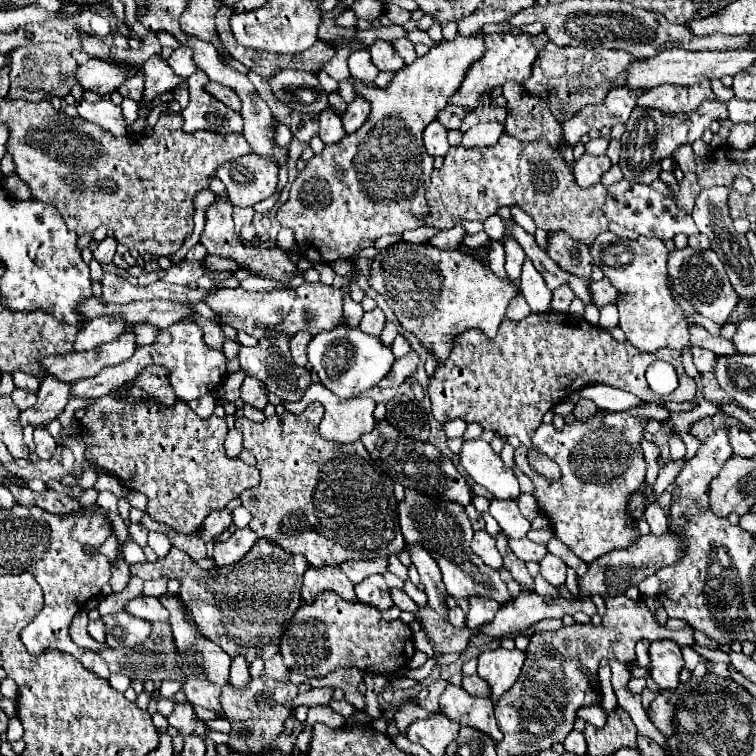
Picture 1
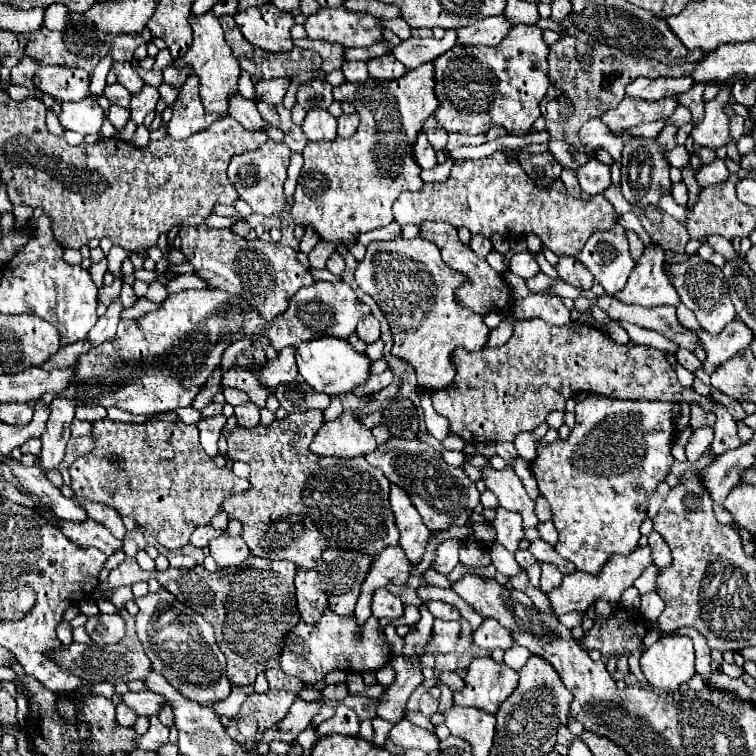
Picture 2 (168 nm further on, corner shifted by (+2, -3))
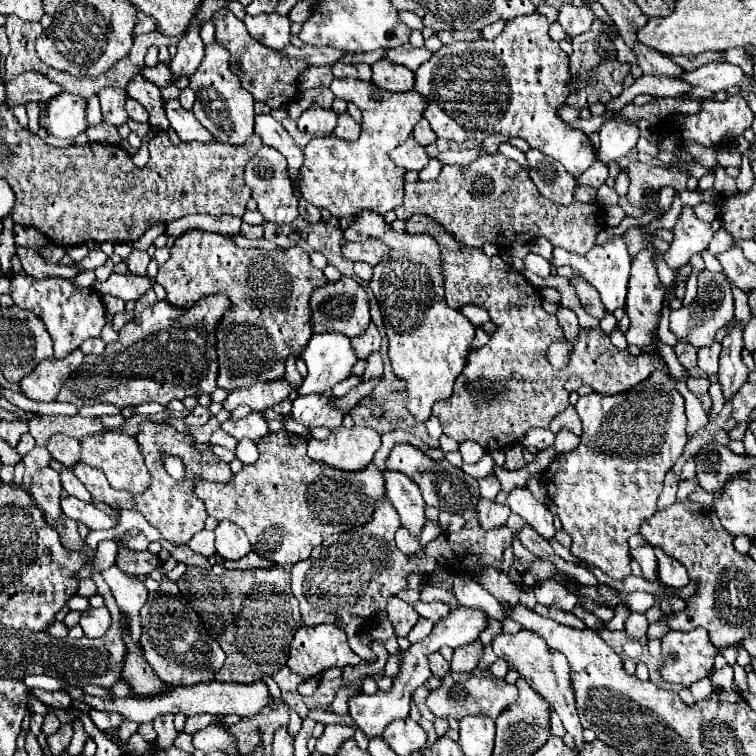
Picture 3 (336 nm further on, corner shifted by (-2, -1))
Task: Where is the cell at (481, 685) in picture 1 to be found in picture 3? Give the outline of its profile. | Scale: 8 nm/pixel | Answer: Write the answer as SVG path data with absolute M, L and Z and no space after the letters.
M432 653L432 655L428 657L428 661L430 661L430 669L432 669L432 673L438 675L440 679L442 679L442 675L450 673L450 663L448 663L440 653Z

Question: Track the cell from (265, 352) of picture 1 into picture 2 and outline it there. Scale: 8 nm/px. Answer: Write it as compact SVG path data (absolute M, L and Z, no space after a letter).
M282 383L276 387L274 395L280 401L280 407L284 407L288 413L306 409L326 409L330 403L328 395L316 393L308 383Z

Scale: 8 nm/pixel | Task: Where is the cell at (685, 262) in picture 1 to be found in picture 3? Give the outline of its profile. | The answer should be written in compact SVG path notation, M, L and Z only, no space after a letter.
M704 269L704 291L698 291L692 305L670 311L670 331L678 337L678 341L690 343L696 349L700 349L714 343L716 331L726 327L732 317L734 317L734 299L726 277L722 273L712 273Z

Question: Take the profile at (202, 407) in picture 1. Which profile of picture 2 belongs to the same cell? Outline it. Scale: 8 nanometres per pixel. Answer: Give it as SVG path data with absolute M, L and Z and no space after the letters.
M190 405L190 407L182 407L182 409L178 409L176 413L178 413L178 417L180 417L184 423L194 423L194 425L196 425L196 423L200 421L200 417L202 417L200 411L194 409L192 405Z

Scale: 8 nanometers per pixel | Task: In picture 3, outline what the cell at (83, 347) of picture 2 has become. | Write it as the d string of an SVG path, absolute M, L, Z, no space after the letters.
M76 349L74 353L70 353L70 357L64 357L62 361L40 361L40 365L22 379L22 393L32 401L54 401L62 383L70 377L74 367L82 363L82 357L82 351Z

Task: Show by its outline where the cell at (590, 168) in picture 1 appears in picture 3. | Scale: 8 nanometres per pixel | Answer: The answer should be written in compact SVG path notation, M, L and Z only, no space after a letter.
M594 161L594 165L590 169L586 169L586 173L582 173L576 183L580 187L592 187L592 189L598 189L604 181L608 179L608 169L606 165L602 165L602 161Z

